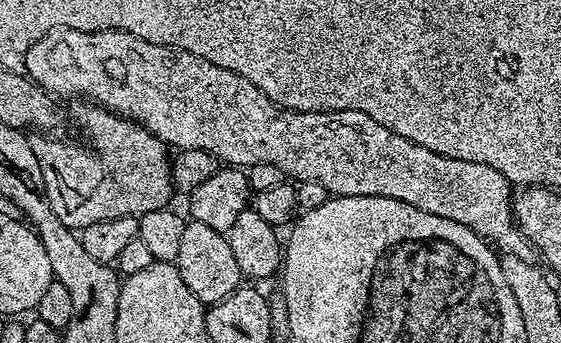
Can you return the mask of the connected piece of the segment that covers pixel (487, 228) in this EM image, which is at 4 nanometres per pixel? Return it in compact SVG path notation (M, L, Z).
M55 29L48 37L35 42L26 51L23 69L29 80L42 87L47 87L50 94L82 93L85 96L82 98L88 99L90 102L101 104L105 108L113 110L114 113L120 113L123 117L140 121L156 137L165 141L167 145L176 147L178 150L202 149L215 155L218 162L224 163L229 167L248 167L257 165L261 161L279 165L282 174L286 178L292 179L294 182L315 181L323 183L326 194L334 197L390 197L391 199L399 199L399 203L407 203L411 207L422 209L431 215L439 215L443 219L451 219L455 223L475 231L480 237L484 237L486 241L497 246L503 253L510 253L525 261L532 262L534 260L535 250L529 238L515 227L513 202L511 200L511 192L509 193L511 183L502 173L495 171L495 167L487 167L487 163L471 163L467 159L451 159L447 155L439 155L435 151L427 151L427 147L419 147L419 143L411 143L411 139L403 139L401 133L387 131L387 127L383 127L383 123L375 123L375 119L371 119L371 115L367 115L362 109L344 109L334 113L297 113L294 109L282 109L280 105L275 104L271 99L267 99L267 95L263 95L263 91L259 91L255 87L255 83L243 79L243 75L235 75L235 71L227 71L227 67L215 67L215 63L211 63L202 57L191 55L191 51L175 49L172 45L156 45L147 39L139 39L127 31L119 31L118 29L100 29L99 31Z

